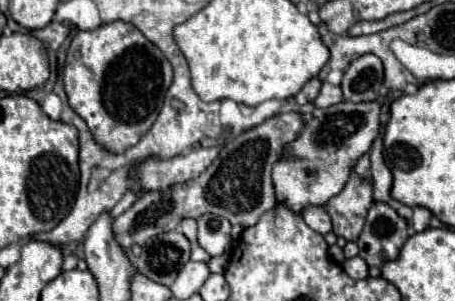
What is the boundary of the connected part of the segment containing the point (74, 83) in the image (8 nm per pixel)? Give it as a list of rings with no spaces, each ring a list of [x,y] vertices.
[[[123,20],[79,32],[67,50],[63,84],[69,106],[87,122],[95,142],[111,154],[123,154],[149,132],[171,80],[173,70],[163,52]]]

